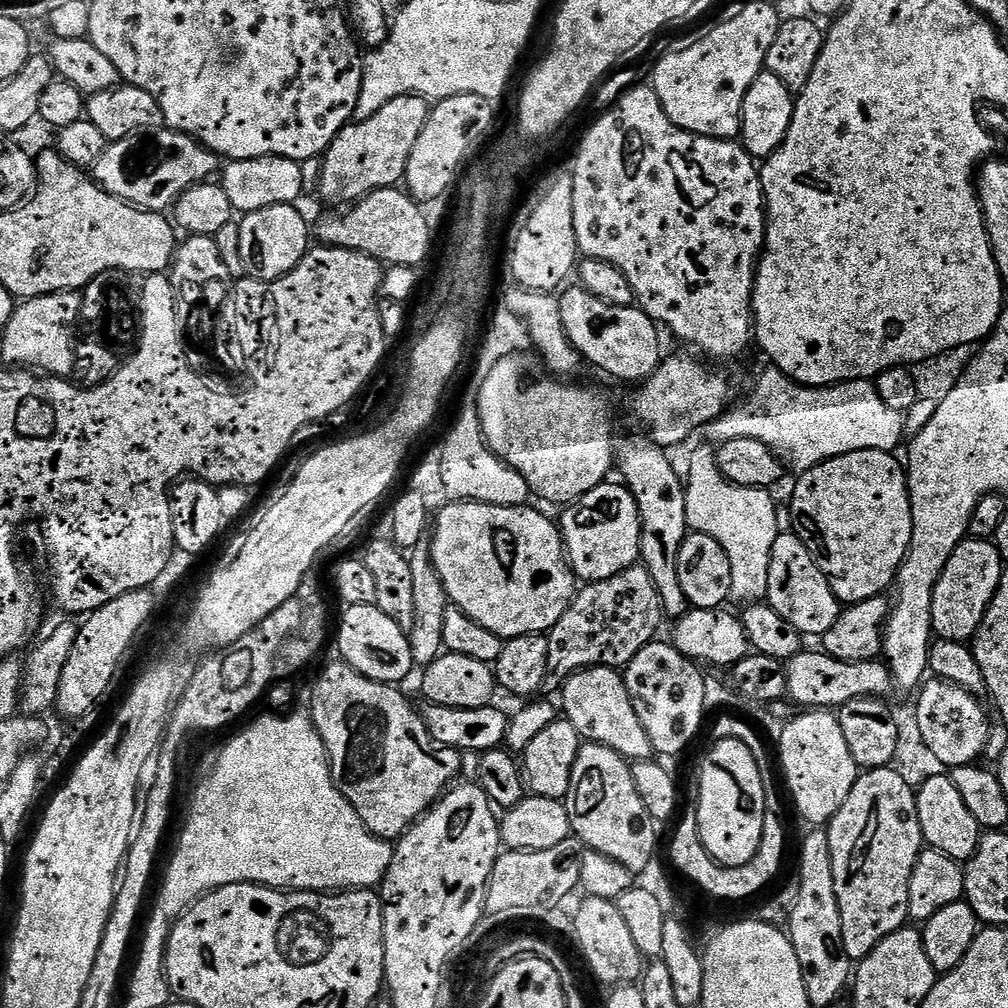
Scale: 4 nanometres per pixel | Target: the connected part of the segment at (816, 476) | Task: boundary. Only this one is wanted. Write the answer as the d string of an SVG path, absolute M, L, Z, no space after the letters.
M866 449L854 453L842 454L840 457L830 458L815 465L808 472L799 473L796 489L792 492L792 524L791 531L796 533L797 538L810 550L814 562L822 570L822 574L832 583L832 589L836 599L841 605L857 604L863 600L869 600L875 596L883 596L893 587L896 573L900 565L904 563L908 555L908 547L912 541L912 498L908 495L908 474L903 463L895 460L896 456L891 452L882 450Z

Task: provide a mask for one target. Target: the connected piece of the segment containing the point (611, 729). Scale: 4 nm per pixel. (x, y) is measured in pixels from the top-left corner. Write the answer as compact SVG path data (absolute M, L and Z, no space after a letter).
M587 667L574 673L564 684L562 698L563 719L578 730L581 741L606 746L629 762L653 759L650 734L646 734L646 726L642 726L642 718L638 718L638 710L634 710L634 702L630 702L624 677L617 669Z

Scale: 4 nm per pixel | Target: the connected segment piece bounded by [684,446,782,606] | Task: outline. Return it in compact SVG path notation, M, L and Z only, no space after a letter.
M705 447L694 449L692 457L688 460L688 476L686 472L684 485L686 522L692 532L701 532L714 538L714 542L718 542L718 546L726 550L726 558L730 558L731 599L737 600L740 606L755 606L767 601L770 586L770 558L774 550L774 542L782 531L780 520L776 517L776 500L767 488L751 488L732 484L720 472L720 467L716 464L715 451L711 447Z

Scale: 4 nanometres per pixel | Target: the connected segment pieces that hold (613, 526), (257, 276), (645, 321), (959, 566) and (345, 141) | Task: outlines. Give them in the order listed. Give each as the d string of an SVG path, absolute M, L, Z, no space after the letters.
M623 483L599 484L575 504L567 505L563 512L564 517L558 524L562 529L564 550L581 581L609 580L640 560L640 510Z
M291 204L266 206L266 210L254 210L239 221L242 234L242 262L244 271L253 280L281 280L287 272L293 272L298 262L310 250L310 224L304 221L299 207Z
M579 286L567 288L563 289L564 296L559 297L562 326L568 341L587 363L589 360L594 367L601 368L616 380L643 382L656 373L662 359L661 329L656 321L650 319L639 306L614 306L602 302L602 298L594 298L594 294Z
M966 538L950 554L946 570L934 586L932 599L932 630L941 640L963 644L975 637L986 610L998 590L1000 580L1006 575L1000 551L992 540Z
M403 96L386 102L378 114L350 122L334 138L322 157L318 193L328 206L351 206L379 188L399 185L410 162L410 150L426 126L429 101L422 96Z

